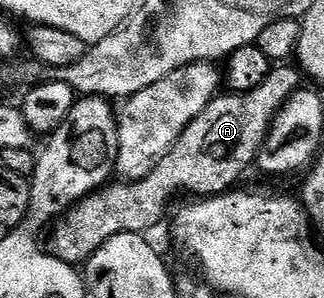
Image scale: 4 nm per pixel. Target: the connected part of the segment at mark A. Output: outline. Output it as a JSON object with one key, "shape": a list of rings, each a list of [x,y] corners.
{"shape":[[[279,66],[272,71],[271,76],[257,90],[240,92],[238,94],[220,94],[211,101],[198,118],[181,134],[181,138],[175,143],[175,147],[159,161],[159,165],[143,180],[130,182],[115,182],[102,190],[82,199],[74,205],[73,210],[58,221],[59,229],[51,236],[49,251],[61,262],[72,266],[82,265],[98,250],[109,238],[126,232],[137,232],[140,234],[150,233],[154,224],[163,220],[171,199],[178,192],[188,192],[191,198],[206,198],[209,196],[221,196],[224,192],[232,191],[235,184],[247,172],[247,167],[258,161],[260,152],[264,151],[268,143],[271,126],[275,123],[276,116],[286,106],[287,101],[300,91],[299,76],[301,72],[298,67]]]}

